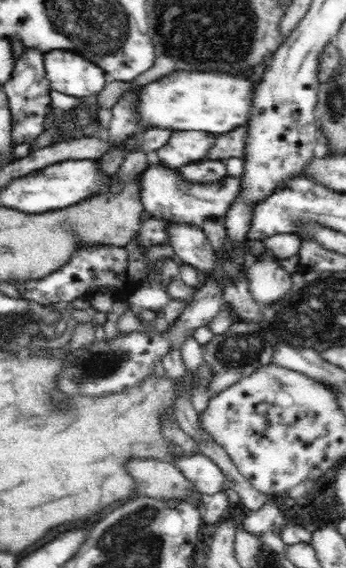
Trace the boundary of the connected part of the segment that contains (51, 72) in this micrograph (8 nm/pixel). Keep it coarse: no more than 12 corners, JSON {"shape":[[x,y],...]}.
{"shape":[[68,49],[43,53],[52,90],[99,95],[105,71]]}

